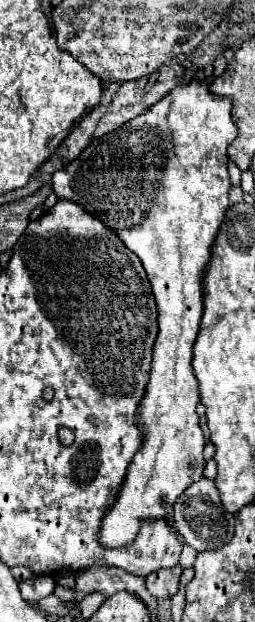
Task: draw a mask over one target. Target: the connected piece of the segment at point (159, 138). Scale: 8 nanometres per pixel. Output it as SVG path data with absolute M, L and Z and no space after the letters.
M214 78L192 80L190 84L170 90L160 102L150 106L144 114L128 120L118 130L96 138L84 148L84 152L54 172L52 188L58 198L68 198L100 218L104 226L114 230L120 240L130 248L144 264L148 280L152 284L158 304L160 332L152 352L152 370L146 396L140 402L140 428L144 432L144 444L134 456L122 490L116 498L114 508L106 514L100 528L100 544L106 548L128 546L136 538L142 518L164 518L178 496L204 474L204 434L198 424L196 406L200 402L198 382L192 372L192 346L200 330L204 312L202 302L202 274L210 258L210 248L218 226L230 206L228 190L232 186L228 176L228 154L226 148L238 136L232 120L232 102L222 100L210 92Z

